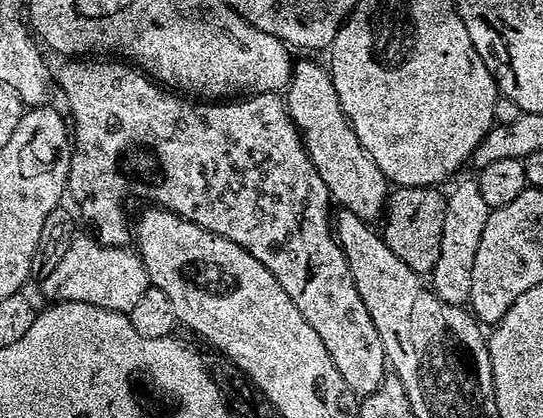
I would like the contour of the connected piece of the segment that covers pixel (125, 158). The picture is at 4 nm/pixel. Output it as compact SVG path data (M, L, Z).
M70 58L70 59L67 59L67 60L66 60L66 61L65 61L65 63L63 63L63 64L66 64L66 65L64 65L64 66L63 66L63 68L62 68L62 69L60 69L60 70L59 70L59 72L58 72L58 69L57 69L57 72L56 72L56 84L57 84L57 87L58 87L58 84L59 84L59 86L60 86L60 87L62 87L62 92L63 92L63 94L64 94L64 95L66 95L66 104L67 104L67 106L68 106L68 107L70 107L70 112L69 112L69 111L68 111L68 116L69 116L69 119L70 119L70 120L71 120L71 121L72 121L72 151L71 151L71 154L70 154L70 182L69 182L69 185L68 185L68 196L69 196L69 199L71 199L71 198L72 198L72 199L74 199L74 200L75 200L75 202L76 202L76 203L78 203L78 208L79 208L79 209L78 209L78 208L77 208L77 211L78 211L78 212L79 212L79 213L80 213L80 216L81 216L81 212L80 212L80 211L82 211L82 216L83 216L83 218L84 218L84 219L86 219L86 220L87 220L87 222L88 222L88 223L90 223L90 224L91 224L91 226L92 226L92 227L94 227L94 229L92 229L92 232L93 232L93 235L94 235L94 236L95 236L95 237L96 237L96 239L97 239L97 240L98 240L98 241L100 241L100 243L102 243L102 244L110 244L110 245L111 245L111 246L112 246L112 247L113 247L113 248L120 248L120 247L123 247L123 246L126 246L126 245L129 245L129 244L130 244L130 243L131 243L131 240L132 240L132 216L131 216L131 220L130 220L130 216L129 216L129 214L128 214L128 213L126 213L126 199L128 199L128 198L129 198L129 196L139 196L139 198L140 198L140 199L142 199L142 200L146 200L146 201L142 201L142 202L145 202L145 203L146 203L146 204L147 204L147 205L150 205L150 206L157 206L157 207L160 207L160 208L167 208L167 210L169 210L169 211L170 211L170 212L174 212L174 213L176 213L176 215L177 215L177 216L182 216L182 217L183 217L183 218L184 218L184 219L185 219L185 220L187 220L187 221L188 221L188 222L192 222L192 223L193 223L193 224L195 224L195 225L196 225L196 226L200 226L200 227L201 227L201 228L203 228L203 229L204 229L204 230L208 230L208 231L209 231L209 232L211 232L211 233L212 233L212 234L220 234L220 235L221 235L221 236L223 236L223 237L224 237L224 238L228 238L228 239L229 239L229 240L231 240L231 241L232 241L232 242L236 242L236 243L237 243L237 244L239 244L239 245L240 245L240 247L241 247L241 248L243 248L243 249L244 249L244 250L248 250L248 251L249 251L249 252L250 252L250 253L251 253L251 254L252 254L252 258L256 258L256 259L257 259L257 260L258 260L258 261L260 261L260 263L262 263L262 264L263 264L263 265L264 265L264 266L268 266L268 270L269 270L269 271L270 271L270 272L271 272L271 273L272 273L272 274L273 274L273 276L274 276L274 277L275 277L275 278L276 278L276 282L280 282L280 286L284 286L284 294L288 294L288 298L292 298L292 302L296 302L296 310L300 310L300 314L304 314L304 318L308 318L308 326L312 326L312 330L316 330L316 334L320 334L320 342L324 342L324 346L325 346L325 347L326 347L326 349L327 349L327 350L328 350L328 354L332 354L332 362L336 362L336 370L340 370L340 378L344 378L344 382L345 382L345 383L346 383L346 385L348 385L348 386L349 386L349 387L350 387L350 390L351 390L351 392L353 392L353 393L354 393L354 395L355 395L355 397L358 397L358 398L361 398L361 397L363 397L363 396L367 396L367 395L368 395L368 394L372 394L372 393L373 393L373 392L375 392L375 390L376 390L376 389L378 389L378 388L379 388L379 387L380 387L380 385L381 385L381 384L382 384L382 382L383 382L383 380L385 380L385 379L386 379L386 377L387 377L387 375L388 375L388 365L387 365L387 362L386 362L386 351L385 351L385 350L384 350L384 346L383 346L383 345L382 345L382 343L381 343L381 342L380 342L380 334L376 334L376 326L375 326L375 325L374 325L374 323L373 323L373 322L372 322L372 318L371 318L371 317L370 317L370 315L369 315L369 314L368 314L368 306L364 306L364 302L363 302L363 301L362 301L362 299L361 299L361 298L360 298L360 294L359 294L359 293L358 293L358 291L357 291L357 290L356 290L356 282L355 282L355 281L354 281L354 279L353 279L353 278L352 278L352 270L351 270L351 269L350 269L350 267L349 267L349 266L348 266L348 262L347 262L347 261L346 261L346 255L345 255L345 254L344 254L344 250L343 250L343 249L342 249L342 248L341 248L341 247L340 247L340 246L339 246L339 244L338 244L338 237L337 237L337 235L335 235L335 233L334 233L334 232L333 232L333 231L332 231L332 212L331 212L331 216L330 216L330 208L331 208L331 209L332 209L332 201L331 201L331 199L330 199L330 191L329 191L329 190L328 190L328 186L324 186L324 178L320 178L320 174L319 174L319 173L318 173L318 171L317 171L317 170L316 170L316 166L314 166L314 165L313 165L313 164L312 164L312 158L311 158L311 157L310 157L310 156L309 156L309 155L308 155L308 153L307 153L307 152L306 152L306 145L305 145L305 144L303 144L303 142L302 142L302 134L301 134L301 132L299 132L299 131L298 131L298 127L297 127L297 126L296 126L296 125L294 125L294 119L292 119L292 118L291 118L291 117L290 117L290 111L288 111L288 110L287 110L287 109L286 109L286 101L285 101L285 99L283 99L283 97L282 97L282 96L281 96L281 95L279 95L279 93L278 93L278 92L256 92L256 93L253 93L253 94L250 94L250 95L247 95L247 96L246 96L246 97L245 97L245 98L234 98L234 99L231 99L231 100L230 100L230 101L229 101L229 102L198 102L198 103L202 103L202 104L193 104L193 102L192 102L192 101L190 101L190 100L193 100L193 99L190 99L190 98L183 98L183 97L182 97L182 96L181 96L181 95L178 95L178 94L175 94L175 93L174 93L174 92L173 92L173 91L170 91L170 90L167 90L167 89L166 89L166 88L165 88L165 87L162 87L162 86L159 86L159 85L158 85L158 84L157 84L157 83L155 83L155 81L154 81L154 80L153 80L153 79L151 79L151 77L149 77L149 76L147 76L147 75L145 75L145 74L143 74L143 73L142 73L142 72L141 72L141 71L139 71L139 69L137 69L137 68L135 68L135 67L133 67L133 66L131 66L131 65L130 65L130 64L129 64L129 63L126 63L126 62L119 62L119 61L118 61L118 60L117 60L117 59L114 59L114 58Z

